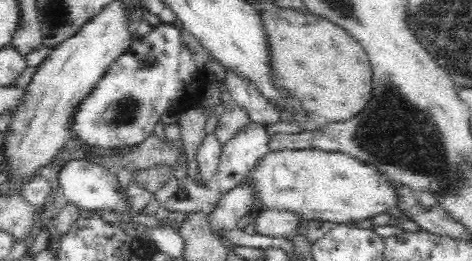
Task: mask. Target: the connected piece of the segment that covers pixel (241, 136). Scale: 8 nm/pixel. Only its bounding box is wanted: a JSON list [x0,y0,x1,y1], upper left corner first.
[217,123,271,192]

